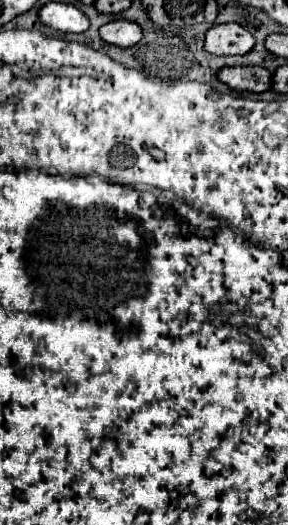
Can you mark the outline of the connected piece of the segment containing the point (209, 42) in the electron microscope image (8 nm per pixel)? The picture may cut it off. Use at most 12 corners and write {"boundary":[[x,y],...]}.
{"boundary":[[240,24],[206,32],[204,50],[214,56],[246,54],[254,38]]}

